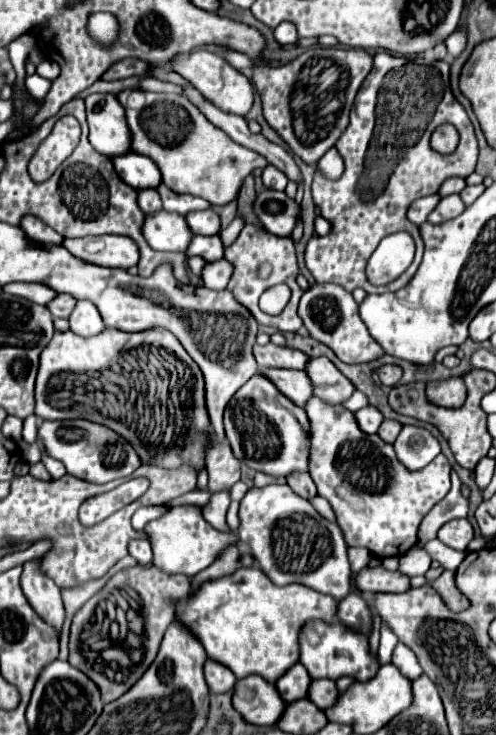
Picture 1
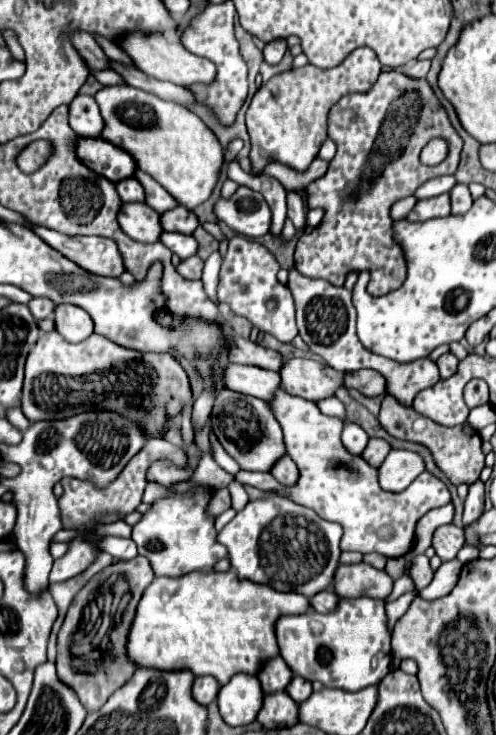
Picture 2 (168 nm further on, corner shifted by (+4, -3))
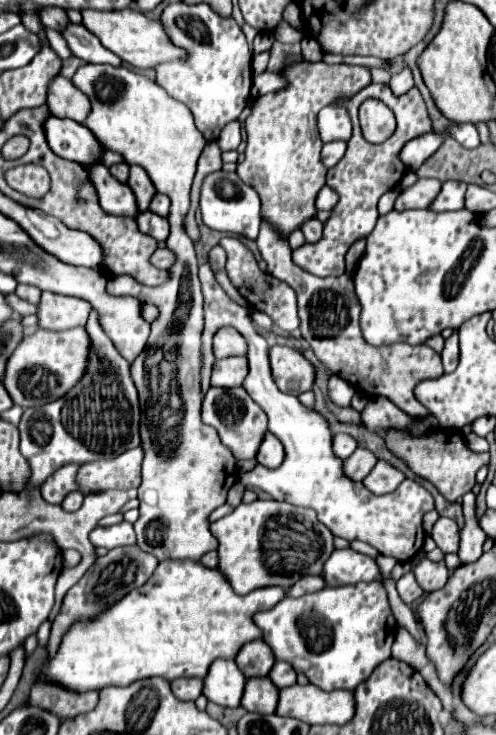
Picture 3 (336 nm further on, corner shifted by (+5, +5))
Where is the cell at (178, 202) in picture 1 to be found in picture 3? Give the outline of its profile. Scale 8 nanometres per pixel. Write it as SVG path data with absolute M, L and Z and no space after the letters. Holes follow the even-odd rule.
M131 166L131 176L129 176L129 182L127 184L131 186L131 190L137 196L139 210L145 212L149 208L149 200L157 194L157 190L153 188L153 182L149 180L147 172L141 166Z

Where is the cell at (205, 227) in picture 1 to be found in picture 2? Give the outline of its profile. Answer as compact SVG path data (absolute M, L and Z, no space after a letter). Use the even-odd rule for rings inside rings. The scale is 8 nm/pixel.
M176 206L176 208L160 214L160 224L162 224L162 230L166 230L166 232L192 234L194 228L198 226L198 220L190 210L186 210L182 206Z

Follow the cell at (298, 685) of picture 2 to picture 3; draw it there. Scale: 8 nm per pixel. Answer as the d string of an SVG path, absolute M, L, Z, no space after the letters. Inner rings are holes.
M277 662L273 666L273 670L269 672L269 678L273 680L273 684L277 684L277 688L287 688L297 682L297 674L295 674L293 666L285 664L285 662Z

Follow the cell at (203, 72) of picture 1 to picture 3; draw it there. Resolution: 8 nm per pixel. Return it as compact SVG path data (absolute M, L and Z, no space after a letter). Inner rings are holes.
M131 8L109 10L109 12L83 10L81 14L83 14L83 24L101 40L101 44L111 52L115 52L125 64L131 64L135 68L155 68L155 64L163 64L169 60L185 60L187 56L183 48L177 48L169 40L159 20L149 20L145 14L135 12Z

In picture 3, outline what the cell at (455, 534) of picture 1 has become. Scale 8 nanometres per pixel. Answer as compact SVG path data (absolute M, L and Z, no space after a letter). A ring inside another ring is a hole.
M439 518L433 526L431 538L435 540L437 548L445 554L457 552L459 548L459 526L451 518Z

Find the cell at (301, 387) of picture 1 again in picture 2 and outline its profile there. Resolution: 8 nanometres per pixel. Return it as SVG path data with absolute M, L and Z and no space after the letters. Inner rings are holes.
M228 364L222 370L222 386L232 392L268 400L274 388L280 388L280 376L278 372L270 372L270 370L262 370L254 366Z

